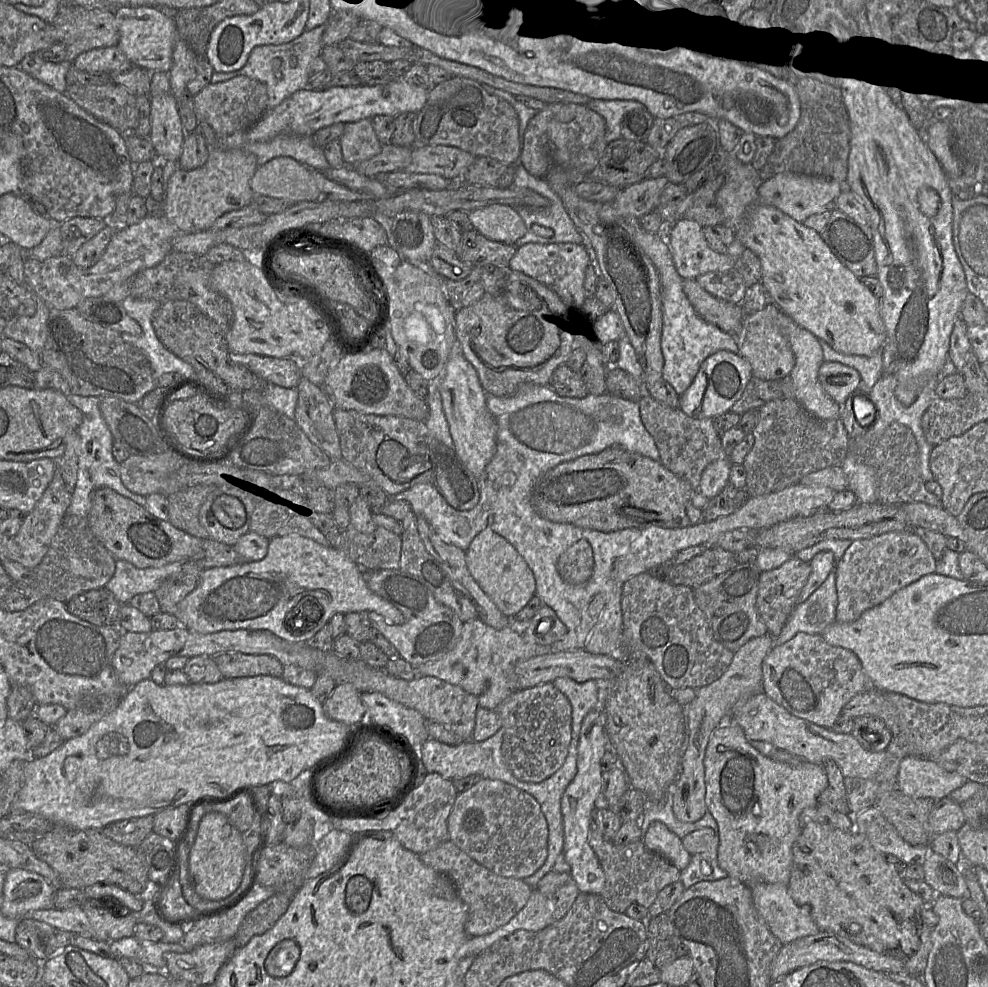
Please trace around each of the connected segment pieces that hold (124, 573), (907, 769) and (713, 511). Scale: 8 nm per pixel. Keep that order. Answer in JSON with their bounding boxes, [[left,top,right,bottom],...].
[[106,560,183,604],[898,756,968,801],[702,484,748,522]]

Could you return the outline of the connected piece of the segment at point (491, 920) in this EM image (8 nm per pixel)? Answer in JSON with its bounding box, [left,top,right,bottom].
[418,840,534,937]

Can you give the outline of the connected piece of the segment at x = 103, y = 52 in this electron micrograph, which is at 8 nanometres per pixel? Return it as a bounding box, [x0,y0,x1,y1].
[71,45,133,74]

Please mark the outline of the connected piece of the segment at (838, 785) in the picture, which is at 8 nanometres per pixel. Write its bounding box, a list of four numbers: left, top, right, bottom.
[819,760,850,815]

